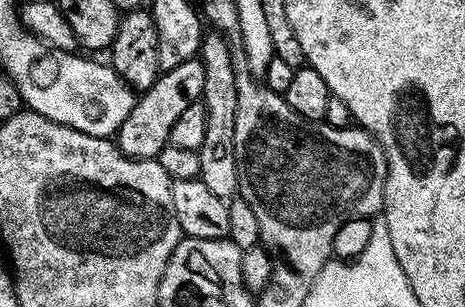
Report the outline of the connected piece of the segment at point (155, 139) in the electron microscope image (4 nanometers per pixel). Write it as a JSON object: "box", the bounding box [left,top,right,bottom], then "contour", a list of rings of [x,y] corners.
{"box":[117,57,205,159],"contour":[[[196,57],[177,65],[177,69],[162,72],[159,80],[148,91],[136,98],[129,117],[119,127],[117,142],[130,159],[154,159],[167,146],[173,124],[189,105],[200,101],[205,85],[205,65]]]}

